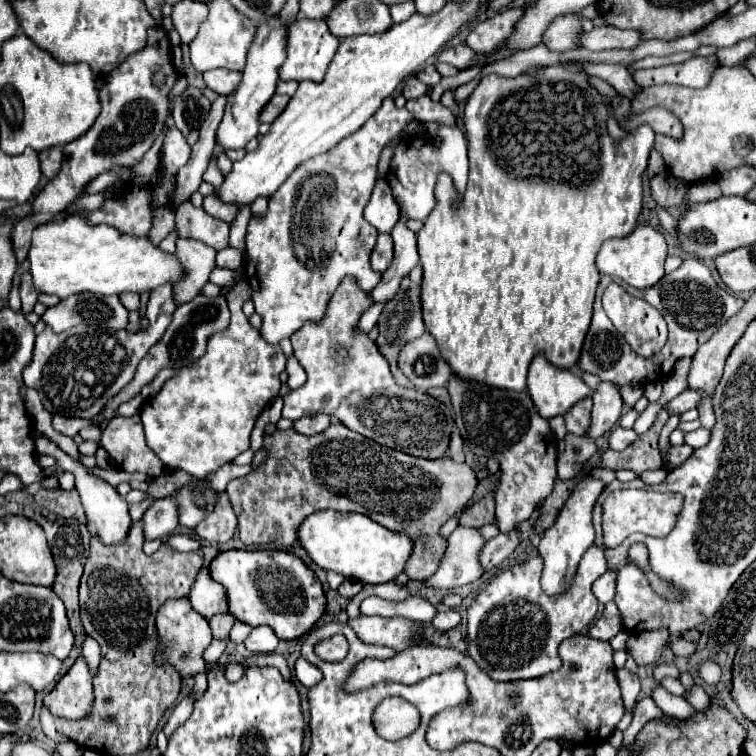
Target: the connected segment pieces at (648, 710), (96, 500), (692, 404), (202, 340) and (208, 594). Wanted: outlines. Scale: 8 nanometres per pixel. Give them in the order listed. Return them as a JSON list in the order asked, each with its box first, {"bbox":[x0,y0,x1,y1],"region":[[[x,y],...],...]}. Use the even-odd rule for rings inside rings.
[{"bbox":[624,698,682,744],"region":[[[644,698],[636,704],[634,708],[634,720],[632,724],[628,726],[628,730],[624,732],[624,744],[632,744],[632,740],[636,738],[636,734],[650,722],[650,720],[660,720],[664,724],[670,724],[670,726],[682,726],[682,720],[678,718],[672,718],[672,716],[666,716],[660,708],[656,708],[654,700],[652,698]]]},{"bbox":[36,436,132,546],"region":[[[40,436],[38,442],[36,442],[36,450],[38,452],[44,452],[44,454],[54,454],[56,460],[58,460],[58,468],[66,470],[66,472],[72,472],[76,476],[76,490],[80,492],[80,498],[82,498],[82,506],[84,506],[84,512],[86,512],[86,518],[88,518],[88,530],[94,538],[98,538],[102,544],[106,546],[116,546],[116,544],[122,544],[130,532],[130,526],[132,526],[132,520],[128,516],[128,504],[124,498],[118,496],[116,488],[110,486],[108,482],[96,478],[96,476],[90,476],[86,474],[86,468],[80,466],[80,462],[74,462],[68,454],[64,454],[54,442],[50,442],[46,436]]]},{"bbox":[666,390,700,416],"region":[[[684,390],[680,396],[676,396],[676,400],[670,400],[668,404],[666,404],[666,410],[668,410],[668,414],[670,416],[680,416],[680,414],[684,414],[686,410],[692,410],[692,408],[696,408],[696,400],[700,400],[700,392],[694,392],[694,390]]]},{"bbox":[52,294,230,436],"region":[[[198,294],[194,300],[190,300],[186,304],[180,304],[176,308],[174,318],[172,318],[170,326],[166,328],[164,336],[148,350],[148,354],[138,364],[138,370],[136,370],[136,376],[134,376],[132,384],[128,384],[128,388],[124,388],[124,392],[120,392],[120,396],[116,396],[116,400],[110,400],[108,402],[104,414],[102,416],[96,416],[92,420],[76,420],[76,418],[64,418],[64,416],[52,416],[54,430],[58,430],[58,432],[62,432],[66,436],[76,436],[82,428],[90,426],[94,420],[102,422],[106,418],[112,418],[114,416],[114,410],[118,408],[118,404],[122,404],[122,402],[130,400],[132,396],[136,396],[140,392],[140,388],[144,384],[148,384],[158,374],[158,370],[162,370],[162,368],[182,368],[182,366],[198,360],[200,358],[200,350],[204,350],[208,338],[212,334],[216,334],[216,332],[226,330],[228,328],[228,322],[230,322],[230,310],[228,310],[228,304],[226,304],[226,298],[224,296],[218,296],[218,298],[206,298],[206,296],[202,296],[200,298],[200,294]]]},{"bbox":[188,568,228,620],"region":[[[208,568],[200,570],[198,580],[192,586],[188,596],[190,596],[192,608],[206,620],[210,620],[216,614],[226,614],[228,612],[224,588],[220,584],[212,582],[212,578],[208,576]]]}]

